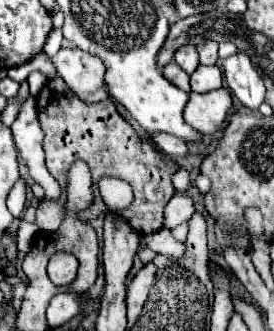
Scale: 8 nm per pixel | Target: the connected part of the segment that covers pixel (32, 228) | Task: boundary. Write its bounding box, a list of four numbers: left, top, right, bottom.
[17,221,40,253]

